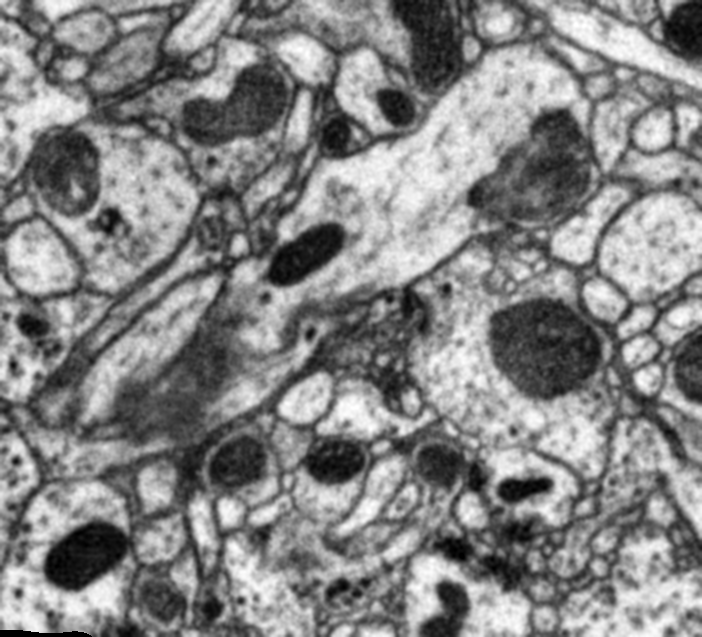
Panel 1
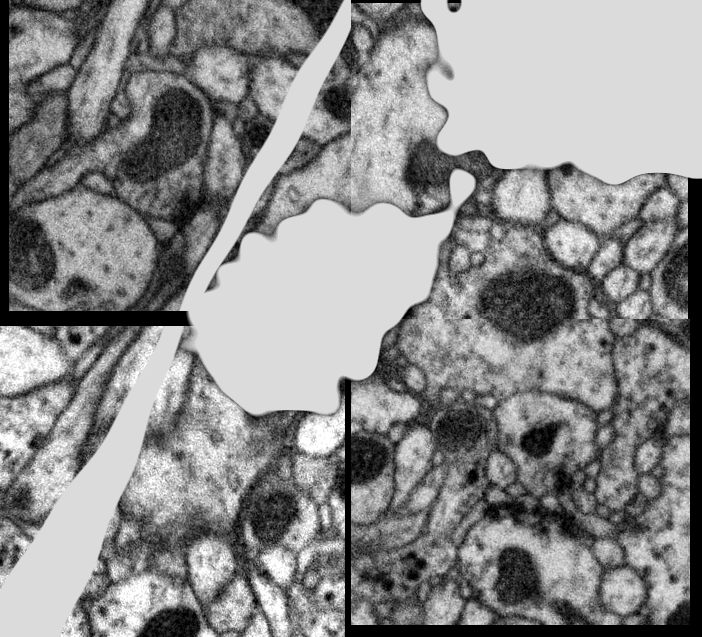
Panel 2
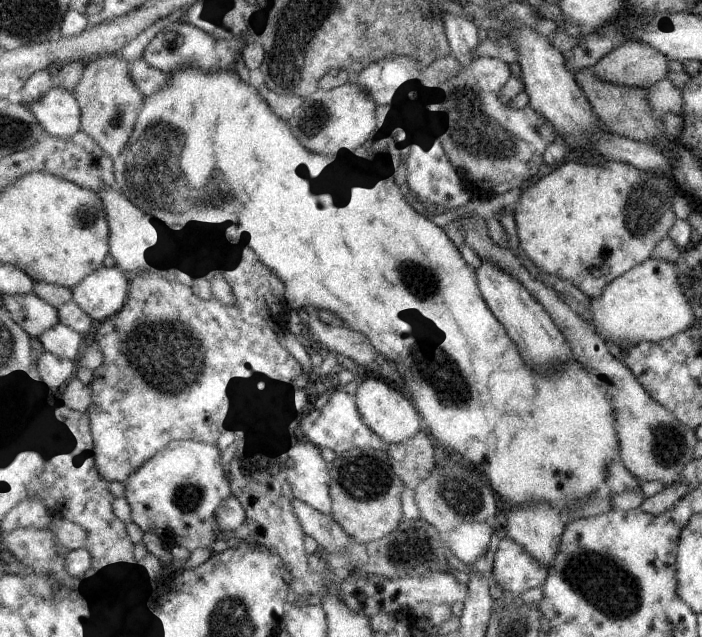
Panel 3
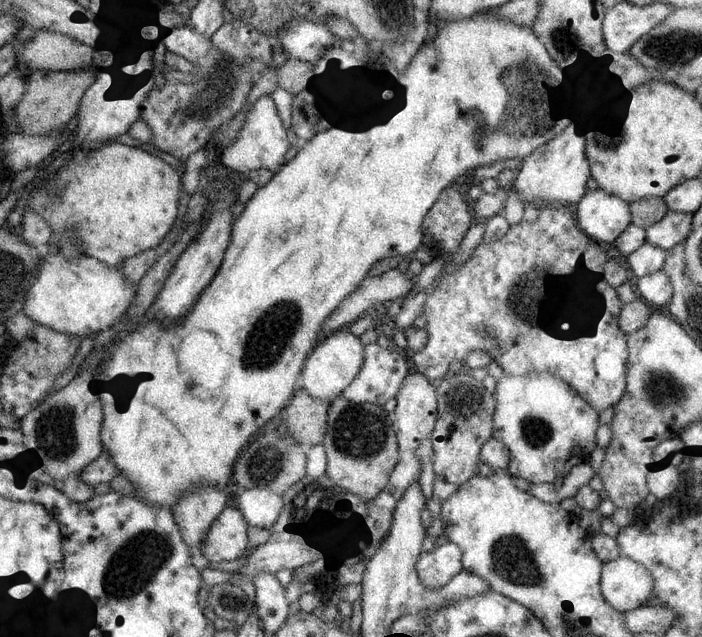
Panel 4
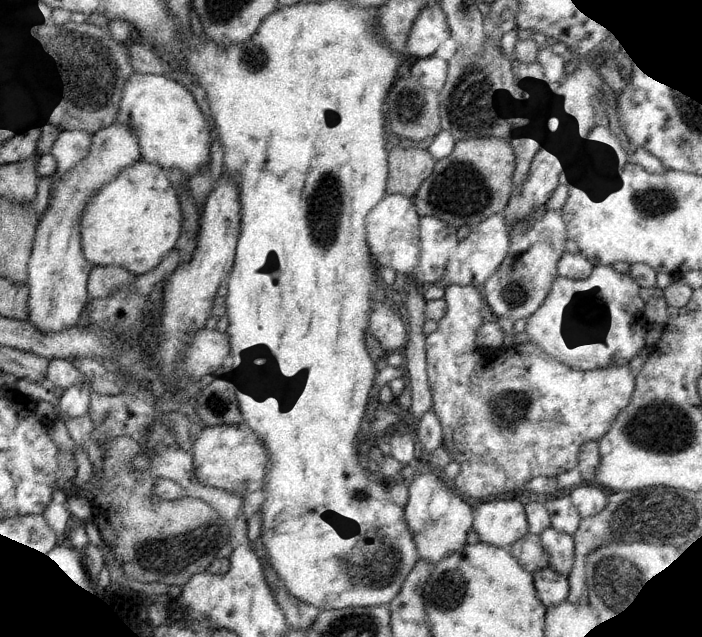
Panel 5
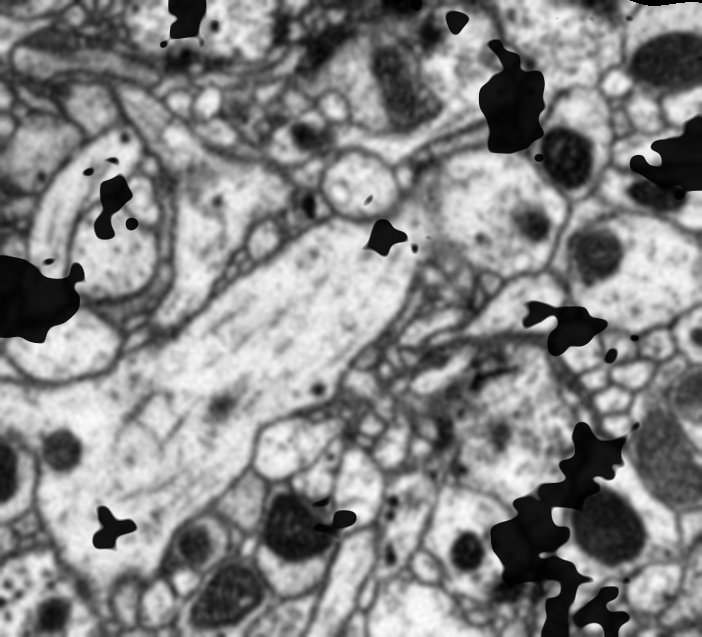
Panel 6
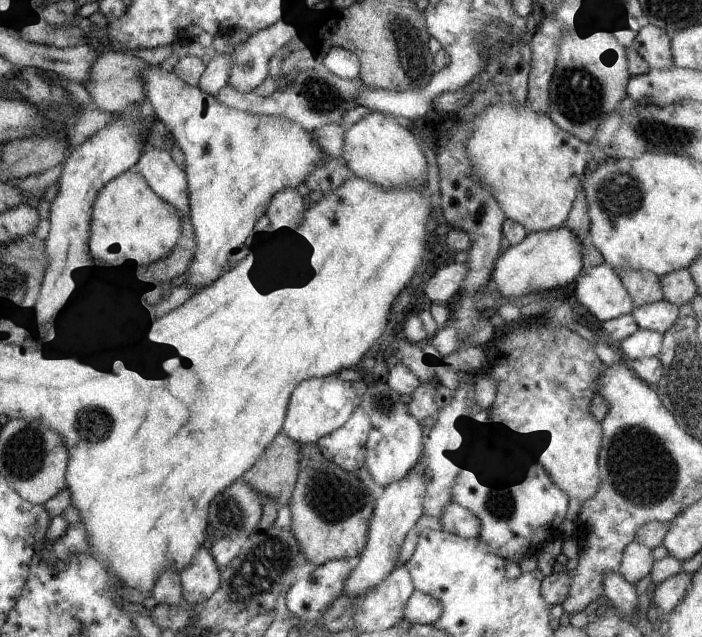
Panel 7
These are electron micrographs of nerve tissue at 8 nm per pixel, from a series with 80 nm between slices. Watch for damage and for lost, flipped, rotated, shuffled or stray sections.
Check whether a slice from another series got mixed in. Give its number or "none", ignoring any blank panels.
none

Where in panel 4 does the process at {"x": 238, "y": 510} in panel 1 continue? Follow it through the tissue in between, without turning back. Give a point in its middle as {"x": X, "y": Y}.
{"x": 261, "y": 508}

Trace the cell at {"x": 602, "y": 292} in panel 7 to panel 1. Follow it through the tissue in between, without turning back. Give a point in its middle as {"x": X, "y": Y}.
{"x": 601, "y": 298}

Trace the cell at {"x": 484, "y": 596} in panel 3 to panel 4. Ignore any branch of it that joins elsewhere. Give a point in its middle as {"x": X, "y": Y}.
{"x": 272, "y": 606}

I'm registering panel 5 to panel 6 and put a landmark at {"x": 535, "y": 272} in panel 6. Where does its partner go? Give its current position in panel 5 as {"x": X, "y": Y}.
{"x": 418, "y": 537}

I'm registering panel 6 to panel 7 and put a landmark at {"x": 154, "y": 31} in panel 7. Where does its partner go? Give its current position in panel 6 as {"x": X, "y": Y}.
{"x": 143, "y": 62}

